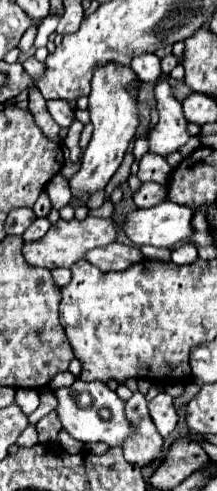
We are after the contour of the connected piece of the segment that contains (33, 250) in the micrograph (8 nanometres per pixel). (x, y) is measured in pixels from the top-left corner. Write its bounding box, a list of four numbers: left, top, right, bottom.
[22,218,116,268]

